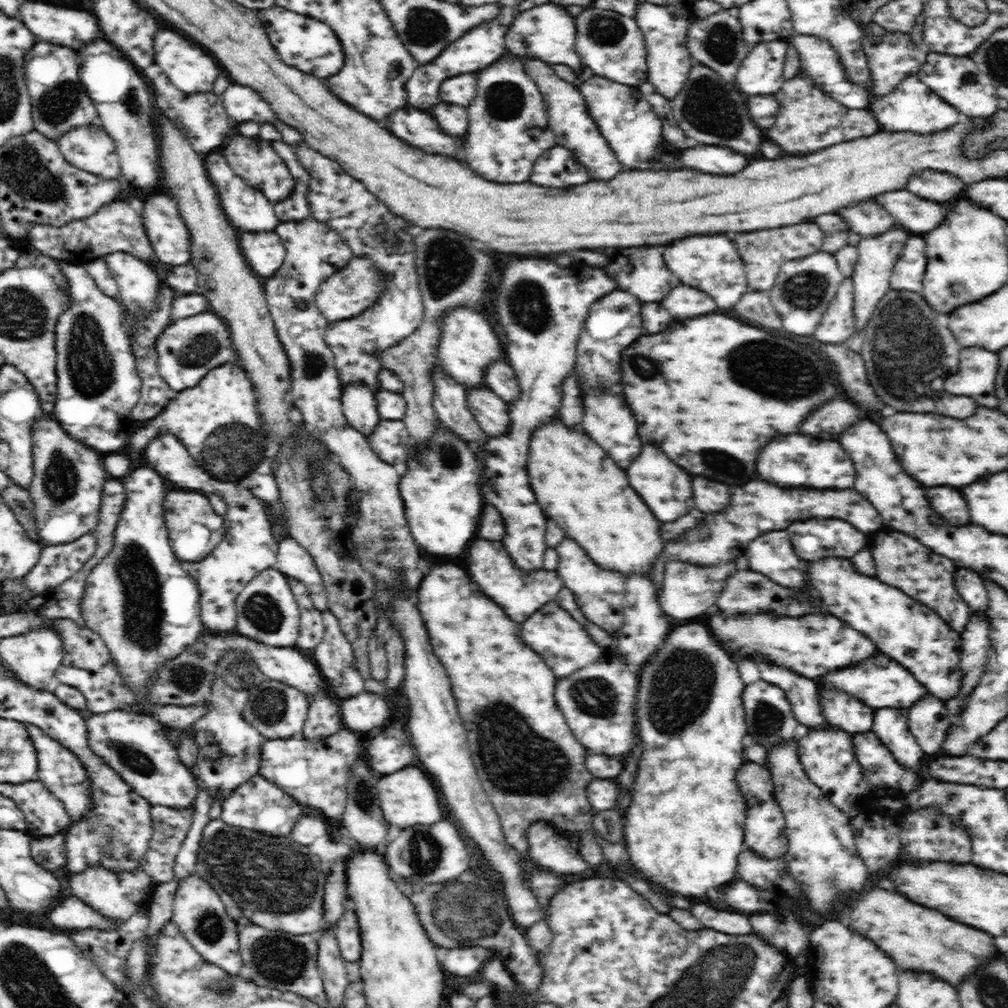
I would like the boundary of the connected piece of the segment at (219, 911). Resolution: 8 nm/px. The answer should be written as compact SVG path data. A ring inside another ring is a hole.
M195 872L184 877L177 885L171 921L207 964L216 965L236 977L240 976L243 965L238 938L240 926L227 914L219 894Z

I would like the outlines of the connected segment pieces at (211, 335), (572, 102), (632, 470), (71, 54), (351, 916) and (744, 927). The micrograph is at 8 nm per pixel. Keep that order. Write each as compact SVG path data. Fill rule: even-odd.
M211 310L192 317L176 320L166 326L155 342L155 366L166 384L180 392L196 386L210 370L223 366L234 358L230 330L224 320Z
M506 50L503 56L514 56L519 61L519 64L522 64L524 73L528 73L528 78L538 86L546 107L549 127L554 132L556 144L572 150L574 158L577 158L577 161L581 162L581 165L585 166L586 170L590 170L592 180L610 180L610 178L614 178L624 166L616 158L607 140L601 135L601 131L589 113L585 98L579 88L560 79L547 62L514 55L509 50Z
M650 444L644 446L642 454L636 458L634 466L630 466L626 472L628 472L630 484L640 494L640 498L650 506L650 510L654 512L654 516L658 520L674 522L688 513L690 508L694 509L690 476L682 468L678 468L672 460L668 460L660 448L650 446Z
M38 40L24 56L24 80L33 106L34 131L57 141L68 130L99 123L96 107L82 84L80 62L74 49L50 46Z
M350 909L342 915L335 926L335 937L339 944L340 954L346 962L356 962L361 958L361 936L358 917Z
M698 904L692 906L692 916L696 916L706 928L724 932L724 934L750 934L753 928L748 914L732 914L732 912L722 912L722 910L714 910L706 904Z

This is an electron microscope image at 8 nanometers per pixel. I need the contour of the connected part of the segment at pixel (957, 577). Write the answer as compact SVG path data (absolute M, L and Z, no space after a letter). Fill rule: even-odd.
M962 568L954 573L954 580L957 591L971 608L971 612L985 612L988 610L988 587L985 586L985 579L980 574Z

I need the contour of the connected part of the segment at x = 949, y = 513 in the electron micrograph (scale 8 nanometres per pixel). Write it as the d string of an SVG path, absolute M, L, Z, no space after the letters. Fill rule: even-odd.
M948 486L930 488L930 502L934 502L934 510L938 510L938 514L942 514L942 518L946 518L946 522L952 526L964 526L970 522L970 514L960 490Z

